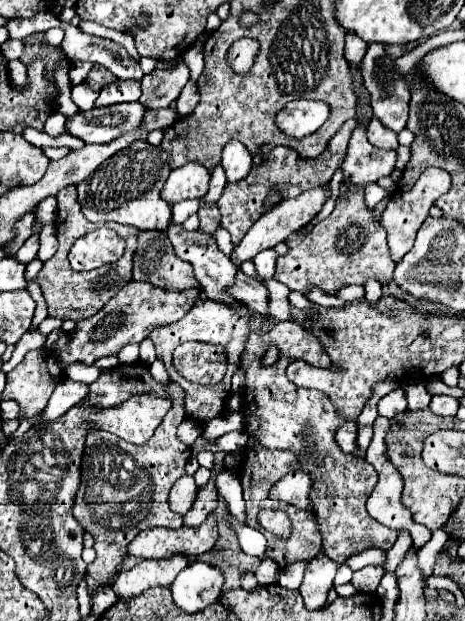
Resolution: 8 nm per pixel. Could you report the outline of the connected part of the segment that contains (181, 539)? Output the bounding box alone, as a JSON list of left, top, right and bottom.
[128,513,218,557]

